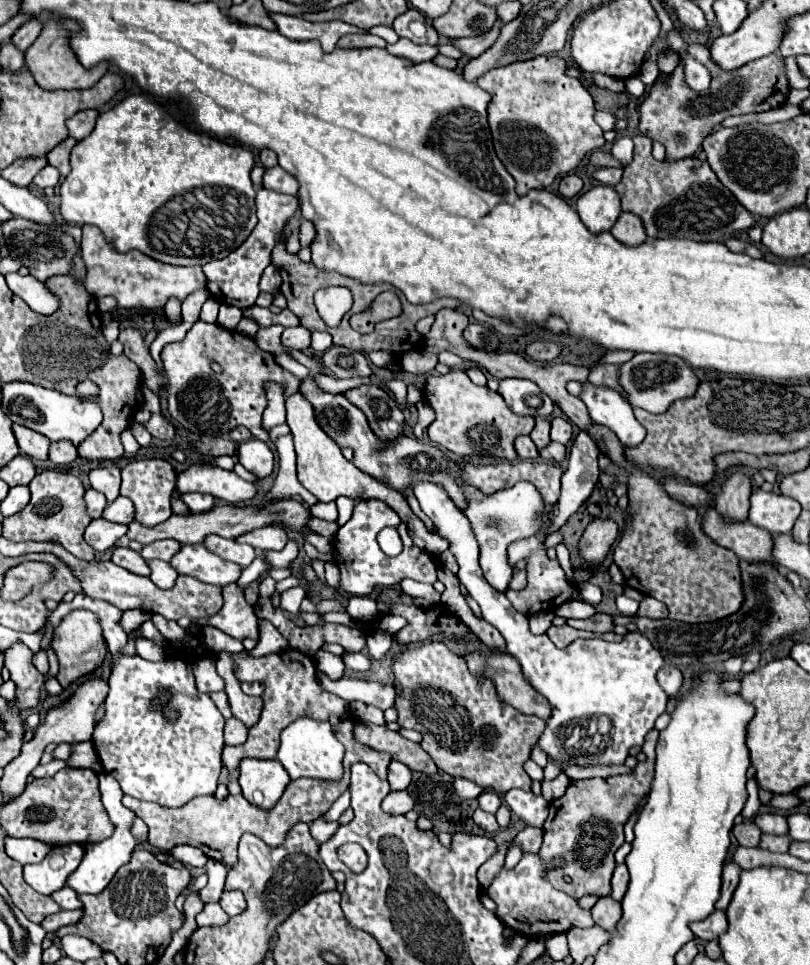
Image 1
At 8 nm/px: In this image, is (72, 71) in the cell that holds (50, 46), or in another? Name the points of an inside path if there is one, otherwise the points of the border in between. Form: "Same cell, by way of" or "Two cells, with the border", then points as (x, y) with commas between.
Same cell, by way of (61, 56)

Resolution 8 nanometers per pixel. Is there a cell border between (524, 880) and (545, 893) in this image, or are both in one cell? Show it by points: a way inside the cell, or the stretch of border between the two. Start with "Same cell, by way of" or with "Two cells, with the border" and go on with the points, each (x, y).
Same cell, by way of (537, 882)

